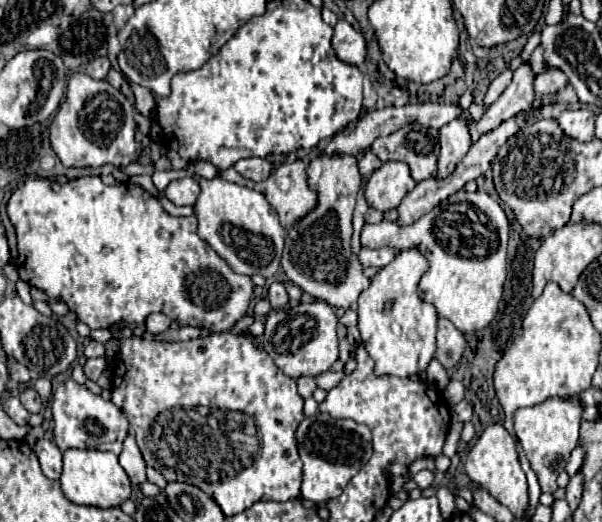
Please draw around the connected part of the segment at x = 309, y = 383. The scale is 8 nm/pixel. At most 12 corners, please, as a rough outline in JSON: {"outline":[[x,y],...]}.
{"outline":[[315,378],[297,380],[299,394],[311,398],[317,388]]}

